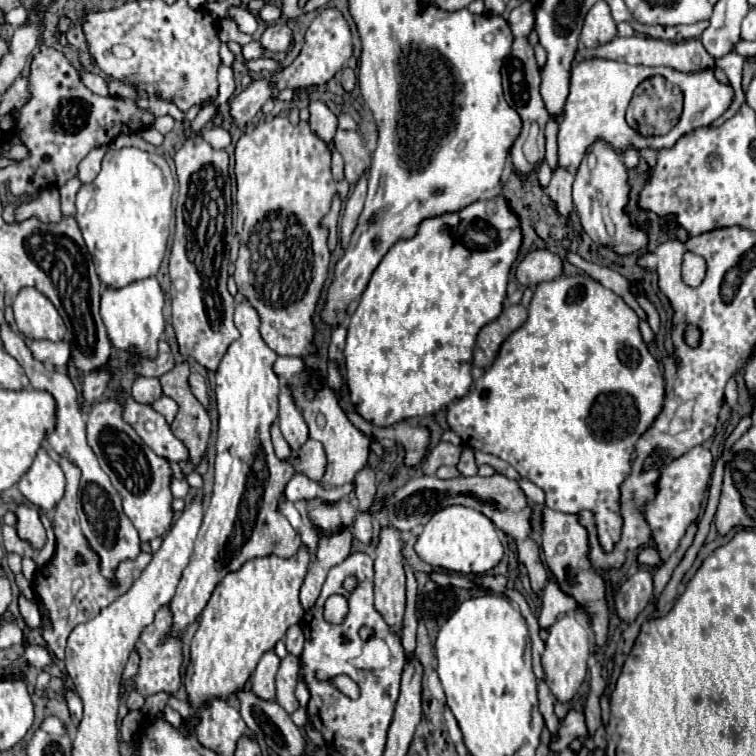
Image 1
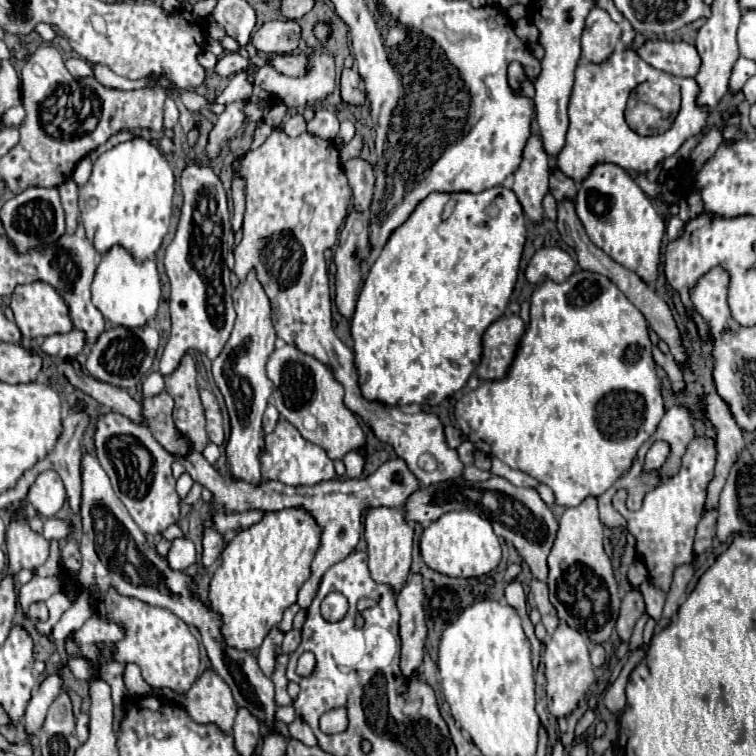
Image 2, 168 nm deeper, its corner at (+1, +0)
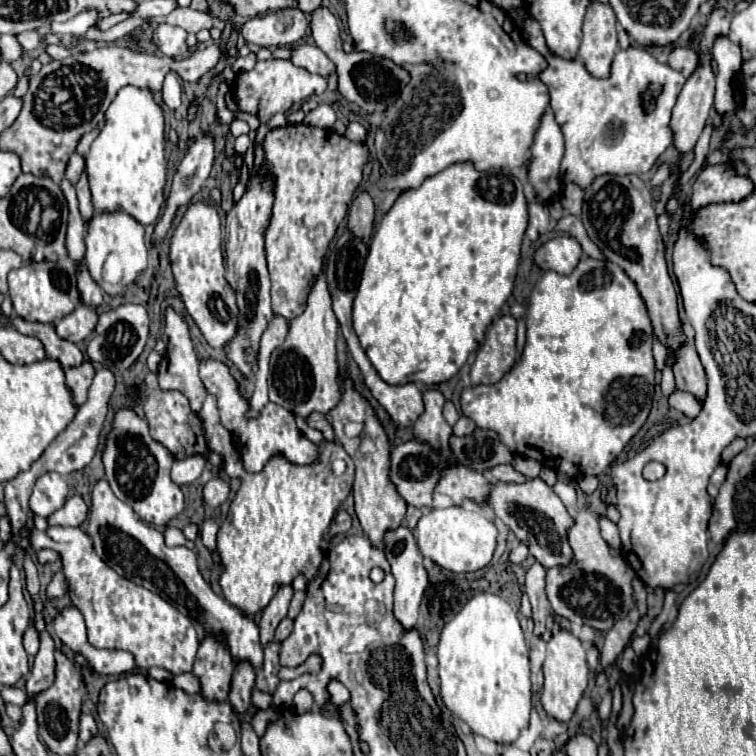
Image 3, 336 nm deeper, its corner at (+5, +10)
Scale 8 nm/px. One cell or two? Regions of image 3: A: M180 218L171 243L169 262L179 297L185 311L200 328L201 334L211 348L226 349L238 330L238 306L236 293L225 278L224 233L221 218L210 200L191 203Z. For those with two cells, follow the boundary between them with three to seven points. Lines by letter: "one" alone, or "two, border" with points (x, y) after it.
A: one

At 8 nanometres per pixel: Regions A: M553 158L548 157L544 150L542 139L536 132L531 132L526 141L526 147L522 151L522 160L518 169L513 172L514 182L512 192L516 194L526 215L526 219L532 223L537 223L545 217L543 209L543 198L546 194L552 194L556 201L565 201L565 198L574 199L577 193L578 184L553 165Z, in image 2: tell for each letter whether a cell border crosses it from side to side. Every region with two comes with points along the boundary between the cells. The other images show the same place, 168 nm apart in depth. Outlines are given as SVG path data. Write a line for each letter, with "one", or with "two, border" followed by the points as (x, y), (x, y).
A: two, border (552, 164), (548, 174), (549, 192)

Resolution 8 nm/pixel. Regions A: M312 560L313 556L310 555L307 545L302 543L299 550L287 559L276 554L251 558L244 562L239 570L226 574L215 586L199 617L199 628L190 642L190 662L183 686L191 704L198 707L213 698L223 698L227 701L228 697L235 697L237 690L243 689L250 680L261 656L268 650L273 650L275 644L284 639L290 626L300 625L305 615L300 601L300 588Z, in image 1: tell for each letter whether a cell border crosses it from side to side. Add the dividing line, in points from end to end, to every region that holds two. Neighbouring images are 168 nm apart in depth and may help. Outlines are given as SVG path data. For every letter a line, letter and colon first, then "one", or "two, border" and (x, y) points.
A: one

